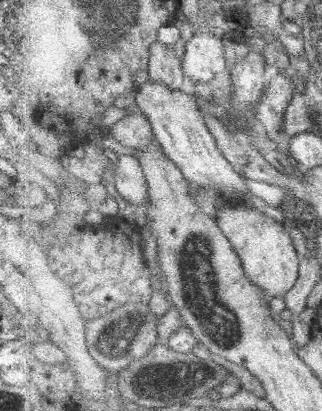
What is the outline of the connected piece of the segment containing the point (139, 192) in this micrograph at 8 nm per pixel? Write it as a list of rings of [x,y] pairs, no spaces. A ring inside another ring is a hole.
[[[121,155],[115,161],[120,197],[131,204],[147,204],[149,188],[140,160],[134,155]]]

